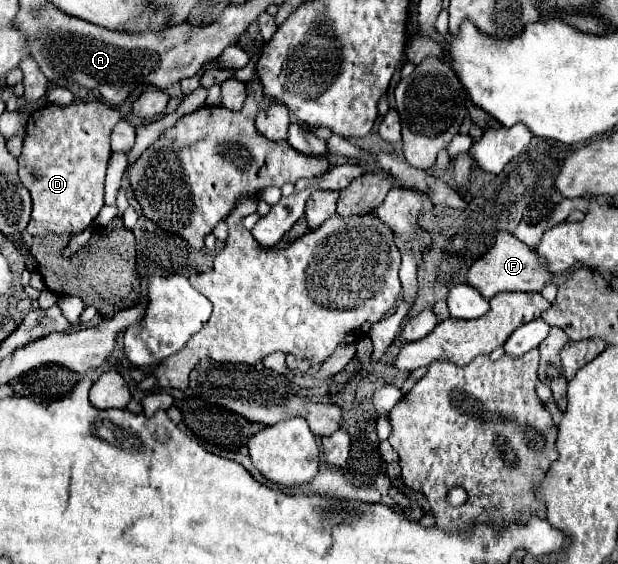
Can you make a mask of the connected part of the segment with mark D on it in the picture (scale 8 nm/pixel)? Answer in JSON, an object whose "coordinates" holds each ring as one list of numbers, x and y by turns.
{"coordinates":[[75,101,69,107,47,105,29,115,23,151,19,157,19,179,31,193,33,211,27,225,31,235,77,235,91,227,103,207,105,175,111,157,111,131,121,113,105,103]]}

